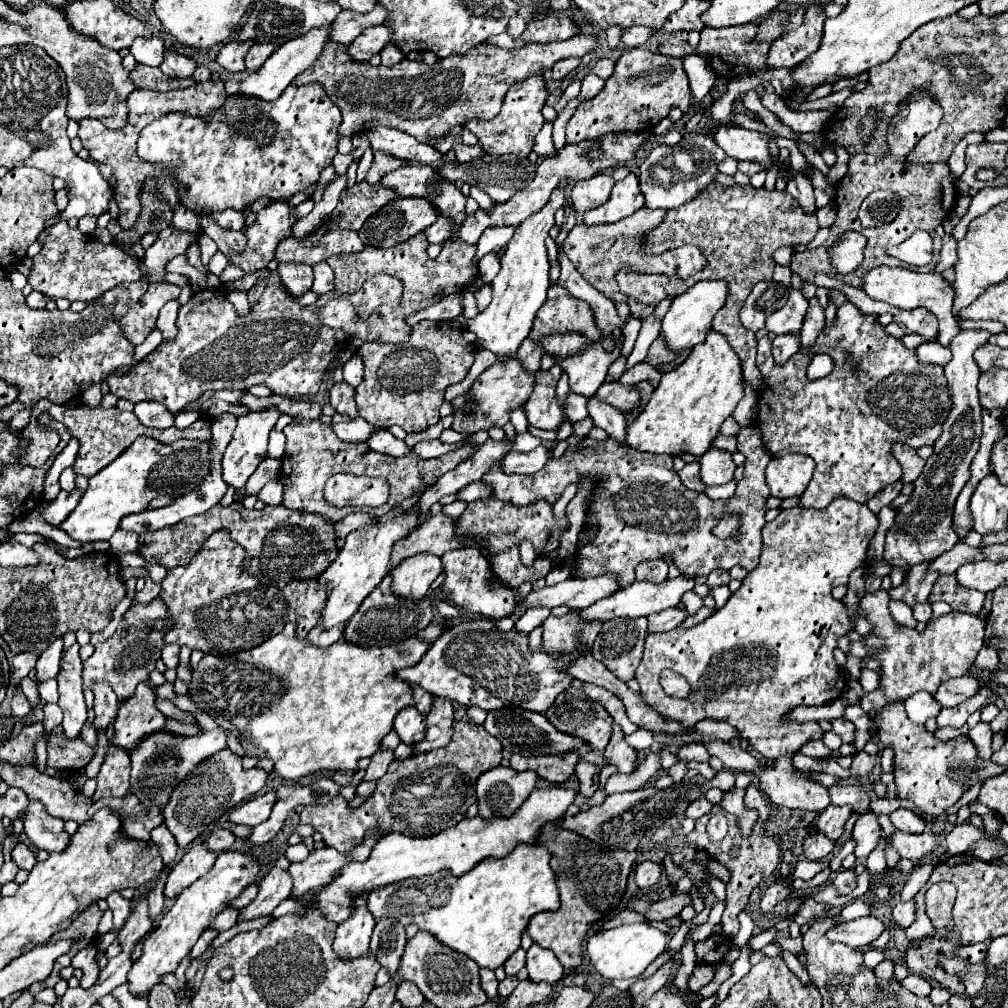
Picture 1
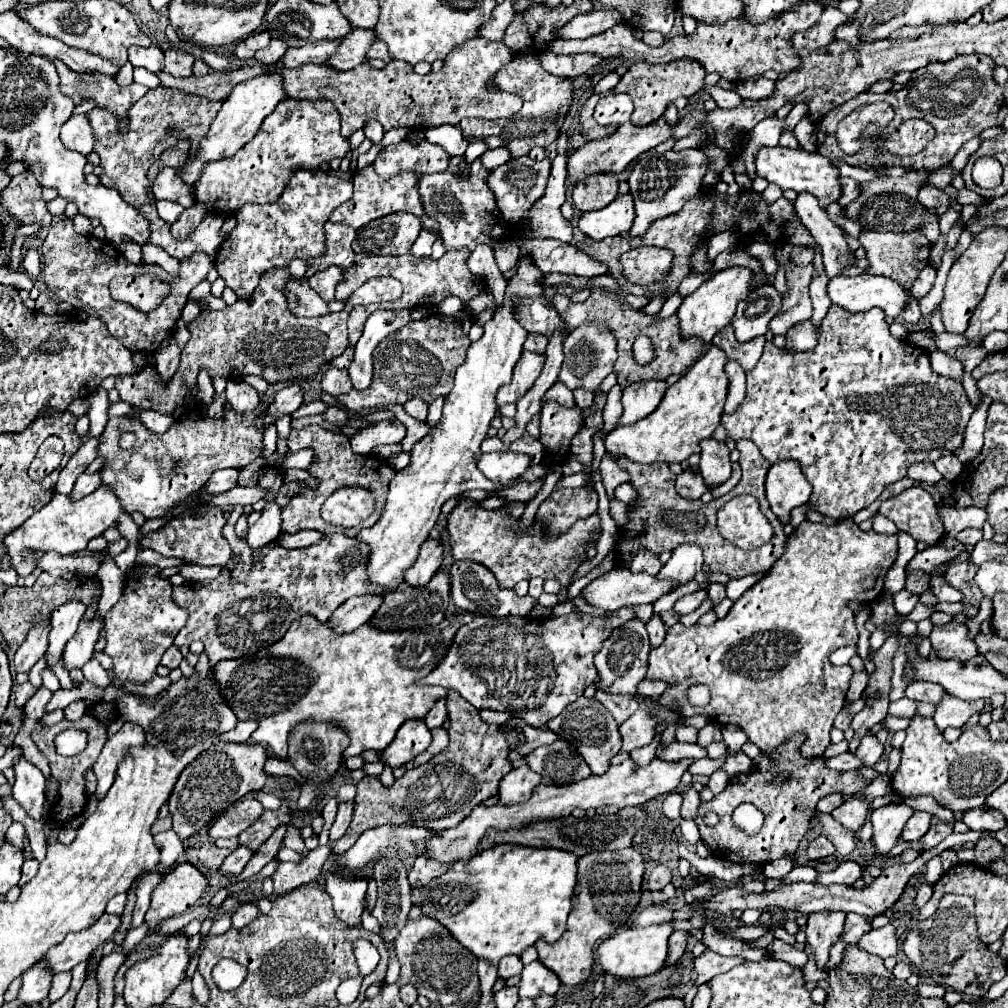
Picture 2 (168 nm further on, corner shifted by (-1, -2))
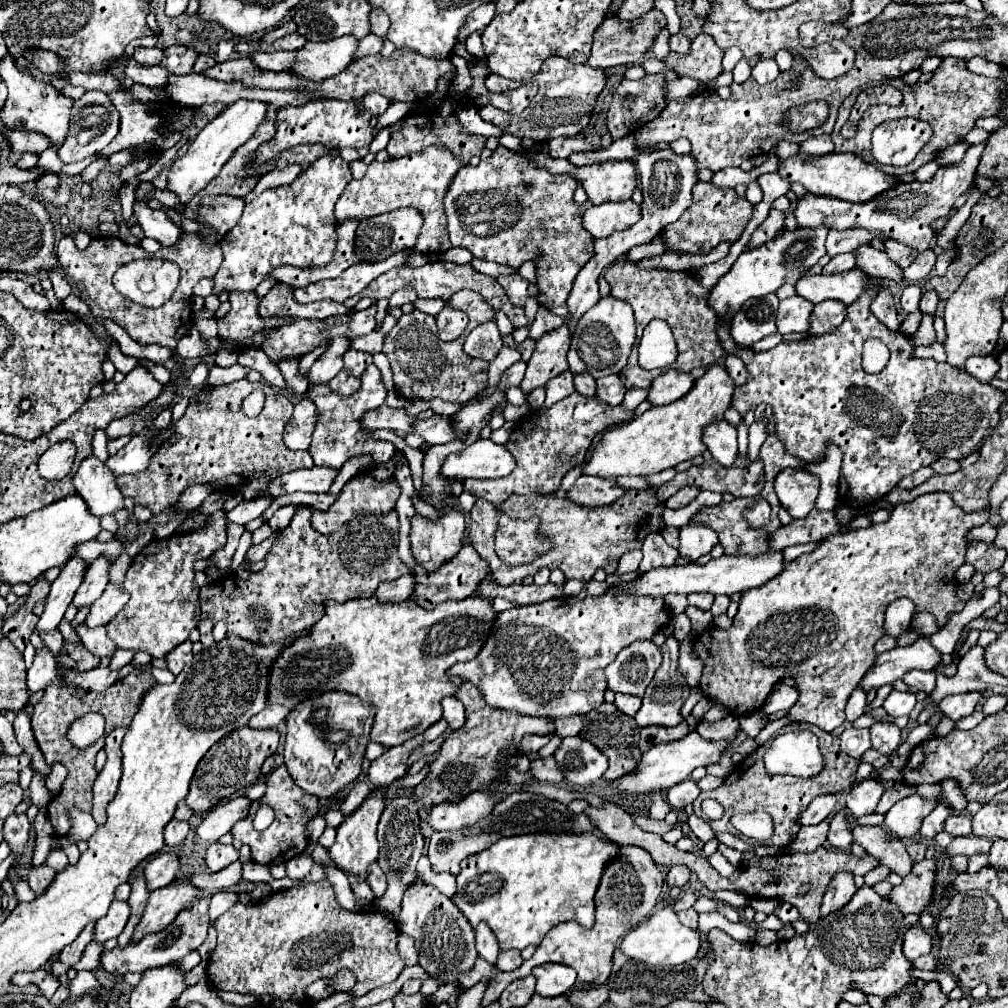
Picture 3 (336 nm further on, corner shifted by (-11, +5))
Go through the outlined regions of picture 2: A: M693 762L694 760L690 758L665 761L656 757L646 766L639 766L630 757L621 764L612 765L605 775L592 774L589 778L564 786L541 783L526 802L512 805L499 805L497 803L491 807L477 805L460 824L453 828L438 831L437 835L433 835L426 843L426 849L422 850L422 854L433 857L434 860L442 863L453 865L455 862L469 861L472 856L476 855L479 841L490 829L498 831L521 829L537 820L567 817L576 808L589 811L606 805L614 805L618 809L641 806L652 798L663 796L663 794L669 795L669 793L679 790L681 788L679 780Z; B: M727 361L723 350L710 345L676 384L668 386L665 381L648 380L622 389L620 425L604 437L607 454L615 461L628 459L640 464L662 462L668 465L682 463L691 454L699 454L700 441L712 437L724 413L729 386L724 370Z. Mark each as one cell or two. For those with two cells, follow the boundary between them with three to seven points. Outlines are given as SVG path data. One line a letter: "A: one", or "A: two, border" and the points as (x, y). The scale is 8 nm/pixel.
A: one
B: two, border (668, 386), (655, 409), (648, 415), (633, 423), (620, 425)

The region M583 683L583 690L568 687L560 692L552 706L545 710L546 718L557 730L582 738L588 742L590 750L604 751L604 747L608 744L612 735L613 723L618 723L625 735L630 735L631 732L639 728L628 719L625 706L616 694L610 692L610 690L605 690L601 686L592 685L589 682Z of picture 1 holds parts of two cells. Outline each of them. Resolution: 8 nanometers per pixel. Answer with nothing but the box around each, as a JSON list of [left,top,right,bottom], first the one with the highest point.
[[583,682,639,735],[545,687,613,751]]

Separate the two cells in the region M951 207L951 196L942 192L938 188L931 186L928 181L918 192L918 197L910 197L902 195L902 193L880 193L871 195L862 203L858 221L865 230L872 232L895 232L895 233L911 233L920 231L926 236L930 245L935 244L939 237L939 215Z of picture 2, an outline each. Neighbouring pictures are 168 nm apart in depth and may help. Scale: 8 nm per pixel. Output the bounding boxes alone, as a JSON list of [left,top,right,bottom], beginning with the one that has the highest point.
[[917,181,951,215],[858,193,939,245]]

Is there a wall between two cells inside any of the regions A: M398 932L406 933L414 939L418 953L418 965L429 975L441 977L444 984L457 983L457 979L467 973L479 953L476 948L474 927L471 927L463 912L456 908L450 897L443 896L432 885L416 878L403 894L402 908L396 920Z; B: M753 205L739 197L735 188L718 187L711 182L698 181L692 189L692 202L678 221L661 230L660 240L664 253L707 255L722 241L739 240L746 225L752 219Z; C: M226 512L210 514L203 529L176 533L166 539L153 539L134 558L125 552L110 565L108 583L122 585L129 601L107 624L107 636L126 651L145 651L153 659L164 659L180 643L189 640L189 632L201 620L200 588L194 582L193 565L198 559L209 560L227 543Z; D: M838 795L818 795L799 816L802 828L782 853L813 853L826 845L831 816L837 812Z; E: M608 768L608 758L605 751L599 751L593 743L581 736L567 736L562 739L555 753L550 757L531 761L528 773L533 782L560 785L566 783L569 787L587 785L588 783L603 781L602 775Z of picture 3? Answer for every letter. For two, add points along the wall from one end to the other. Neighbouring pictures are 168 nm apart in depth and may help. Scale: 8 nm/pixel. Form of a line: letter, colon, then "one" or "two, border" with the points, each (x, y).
A: one
B: one
C: two, border (133, 558), (124, 575), (122, 584)
D: two, border (829, 819), (826, 818), (816, 824), (802, 826)
E: two, border (552, 755), (561, 771), (564, 782)

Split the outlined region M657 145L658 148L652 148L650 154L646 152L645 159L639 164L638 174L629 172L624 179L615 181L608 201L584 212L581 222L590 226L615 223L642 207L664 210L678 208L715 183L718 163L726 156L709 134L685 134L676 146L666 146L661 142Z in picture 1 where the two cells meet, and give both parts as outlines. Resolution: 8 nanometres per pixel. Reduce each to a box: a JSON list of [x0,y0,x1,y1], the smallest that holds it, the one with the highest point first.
[[638,134,726,209],[581,172,645,226]]

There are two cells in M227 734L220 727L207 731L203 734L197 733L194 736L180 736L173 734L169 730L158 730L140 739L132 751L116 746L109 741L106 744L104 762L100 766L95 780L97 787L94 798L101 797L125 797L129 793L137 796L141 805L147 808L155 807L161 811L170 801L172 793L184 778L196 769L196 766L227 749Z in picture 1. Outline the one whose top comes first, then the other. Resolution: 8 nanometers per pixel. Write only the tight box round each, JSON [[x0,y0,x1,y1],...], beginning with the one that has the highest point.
[[129,727,227,811],[94,741,131,798]]

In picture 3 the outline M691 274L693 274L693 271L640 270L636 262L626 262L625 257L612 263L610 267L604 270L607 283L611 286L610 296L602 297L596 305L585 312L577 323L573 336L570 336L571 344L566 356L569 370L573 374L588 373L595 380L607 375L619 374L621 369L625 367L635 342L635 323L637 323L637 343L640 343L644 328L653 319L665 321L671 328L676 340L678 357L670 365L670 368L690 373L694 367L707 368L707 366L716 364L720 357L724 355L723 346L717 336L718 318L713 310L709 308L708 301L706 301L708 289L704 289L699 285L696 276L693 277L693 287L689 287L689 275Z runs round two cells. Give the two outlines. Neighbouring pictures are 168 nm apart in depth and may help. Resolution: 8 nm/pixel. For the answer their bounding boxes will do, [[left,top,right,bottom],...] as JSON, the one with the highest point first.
[[604,257,724,373],[566,297,636,380]]

